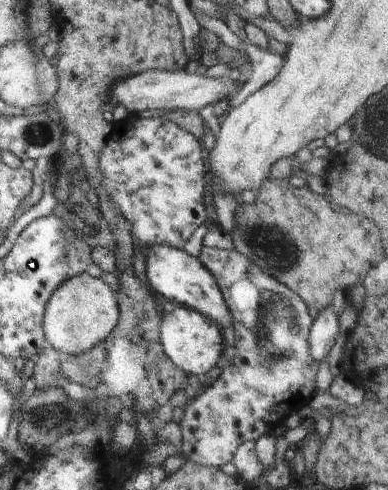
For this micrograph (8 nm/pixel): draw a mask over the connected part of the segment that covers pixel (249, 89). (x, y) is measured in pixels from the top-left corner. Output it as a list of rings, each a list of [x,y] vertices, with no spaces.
[[[263,51],[259,59],[251,64],[251,75],[249,79],[241,86],[239,93],[233,95],[228,101],[231,108],[241,105],[245,99],[249,99],[253,93],[257,93],[267,83],[271,83],[285,63],[285,56]]]

